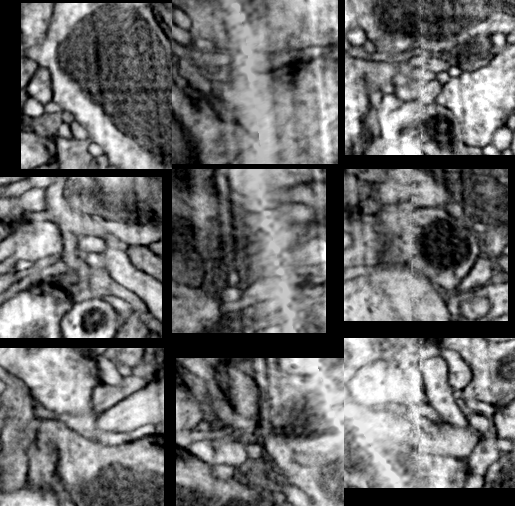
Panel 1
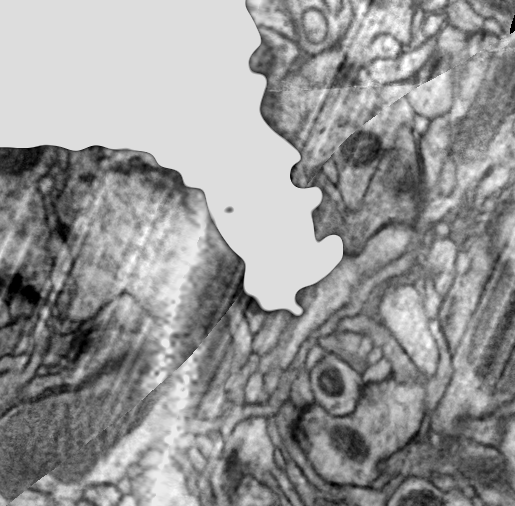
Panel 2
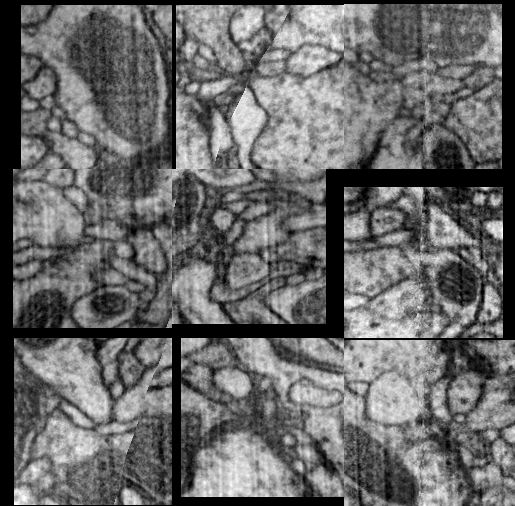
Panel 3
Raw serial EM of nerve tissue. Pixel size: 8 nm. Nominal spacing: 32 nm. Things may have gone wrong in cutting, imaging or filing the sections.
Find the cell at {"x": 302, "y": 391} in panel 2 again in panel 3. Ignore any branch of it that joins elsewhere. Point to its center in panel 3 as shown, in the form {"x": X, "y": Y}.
{"x": 108, "y": 278}

